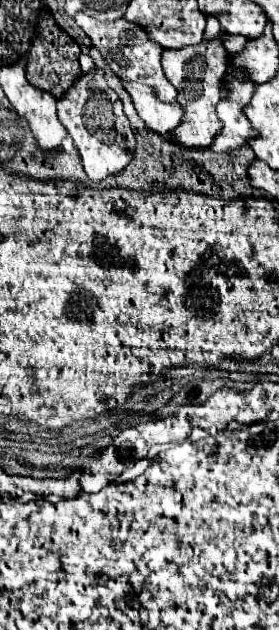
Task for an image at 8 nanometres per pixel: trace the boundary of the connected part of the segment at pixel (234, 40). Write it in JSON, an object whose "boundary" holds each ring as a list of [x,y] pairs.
{"boundary":[[[224,35],[224,47],[226,47],[226,51],[228,53],[238,53],[238,51],[244,51],[246,47],[244,45],[248,45],[248,41],[250,39],[246,39],[246,37],[240,37],[240,35]]]}

